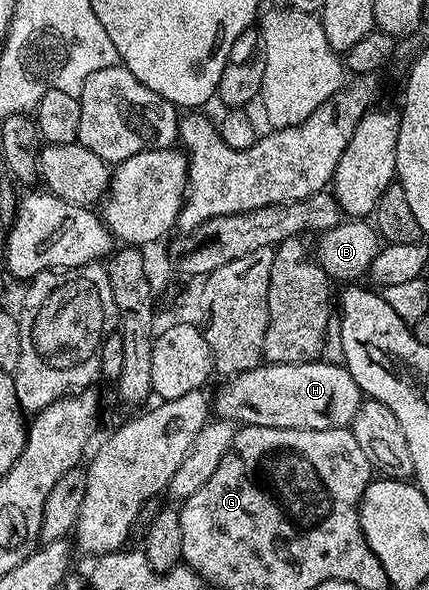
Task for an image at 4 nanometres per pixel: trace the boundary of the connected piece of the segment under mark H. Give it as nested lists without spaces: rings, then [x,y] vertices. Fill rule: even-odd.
[[[318,359],[309,363],[262,363],[254,367],[251,370],[247,370],[243,374],[232,376],[225,386],[217,395],[213,397],[213,409],[218,413],[216,415],[220,420],[226,422],[234,422],[244,426],[251,427],[265,427],[265,428],[315,428],[315,429],[329,429],[350,426],[352,420],[355,419],[356,413],[359,411],[359,407],[363,402],[363,394],[360,387],[353,377],[348,373],[346,366],[335,363],[325,363],[325,360]]]

